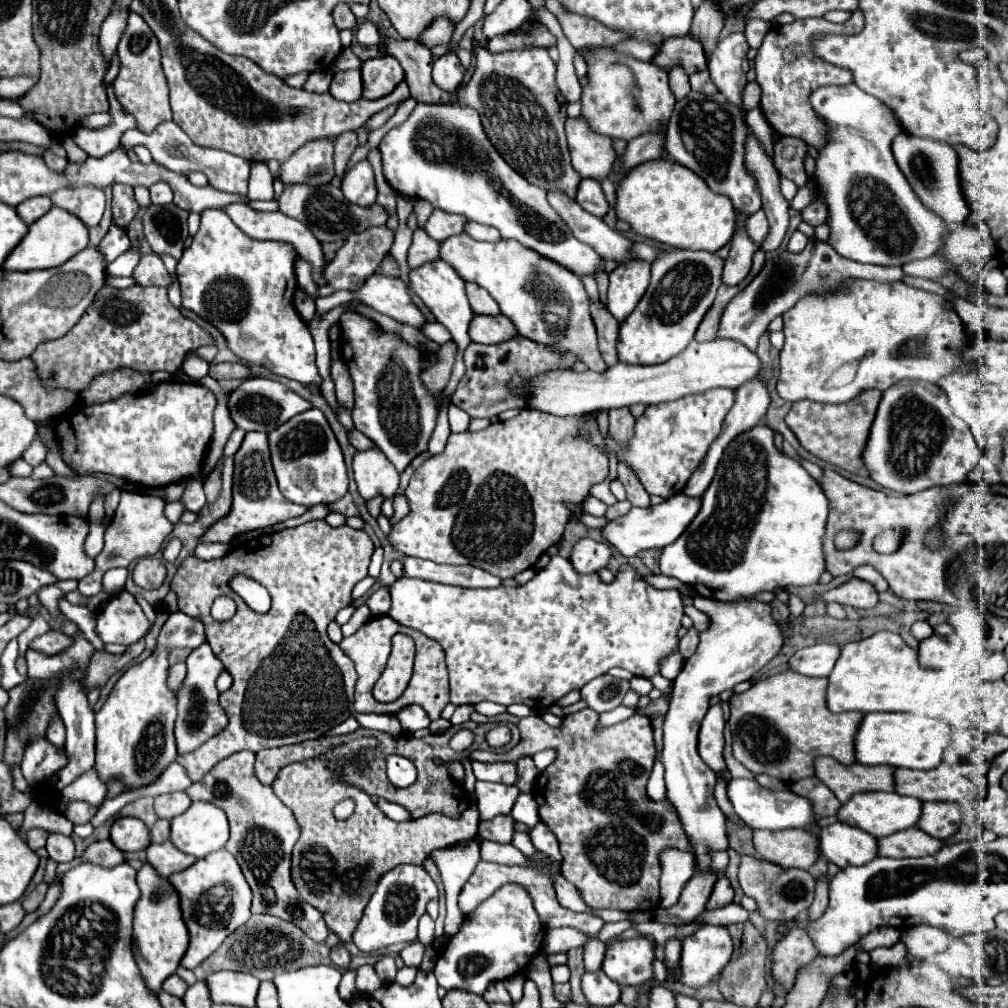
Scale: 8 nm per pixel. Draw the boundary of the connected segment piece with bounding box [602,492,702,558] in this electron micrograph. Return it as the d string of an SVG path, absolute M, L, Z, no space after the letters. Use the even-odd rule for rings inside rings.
M684 492L656 504L650 508L632 508L626 516L612 520L604 530L604 538L608 544L616 546L626 558L636 556L640 550L648 550L648 548L664 548L668 544L672 544L674 540L678 540L678 536L682 536L682 532L688 528L688 524L694 520L698 508L702 506L702 498L690 498Z

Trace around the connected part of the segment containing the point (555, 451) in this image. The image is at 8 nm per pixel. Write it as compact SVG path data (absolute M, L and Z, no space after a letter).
M522 408L518 416L494 422L486 430L450 434L444 452L424 460L412 474L406 488L410 514L394 524L390 544L406 556L426 558L438 564L472 564L502 580L532 568L562 536L572 514L566 502L580 504L594 484L608 478L608 456L580 434L586 420L596 420L598 414L554 416L534 408Z

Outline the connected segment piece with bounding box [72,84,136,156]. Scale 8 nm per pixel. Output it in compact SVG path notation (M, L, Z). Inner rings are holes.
M108 84L108 100L110 100L110 116L112 122L108 126L102 128L76 128L72 132L74 142L88 152L88 156L106 156L108 152L112 152L118 144L120 138L126 130L136 128L134 124L134 116L124 114L122 106L118 104L118 98L114 96L114 86Z

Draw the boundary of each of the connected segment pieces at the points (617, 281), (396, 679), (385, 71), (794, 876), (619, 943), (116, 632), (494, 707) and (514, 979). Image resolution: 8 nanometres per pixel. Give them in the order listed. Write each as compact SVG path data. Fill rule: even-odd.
M632 260L612 270L606 304L610 314L618 322L626 320L626 316L636 308L636 304L644 296L648 284L650 284L650 264L644 260Z
M406 634L394 636L394 650L388 658L388 668L374 684L374 698L380 702L396 700L408 686L414 664L414 640Z
M380 56L366 60L362 64L362 98L376 100L386 96L394 86L404 80L404 70L400 62L392 56Z
M742 856L740 864L740 886L746 896L752 896L758 902L758 912L766 920L778 920L778 922L792 922L798 912L810 908L814 900L814 878L806 870L798 868L780 868L776 864L752 858L752 856Z
M640 938L614 940L606 946L606 956L602 962L602 972L618 982L620 986L632 984L640 986L652 978L652 960L654 960L654 942Z
M126 590L110 598L110 602L98 614L96 622L96 632L102 642L116 642L124 646L140 640L148 630L150 624L138 600Z
M480 702L480 704L476 704L474 708L476 708L476 712L484 714L484 716L496 716L496 714L506 712L506 706L496 704L496 702Z
M516 974L516 976L510 976L510 978L504 980L504 986L506 986L506 990L508 990L508 994L510 994L510 998L514 1002L518 1002L522 998L522 984L524 984L524 980L526 978L522 974Z

